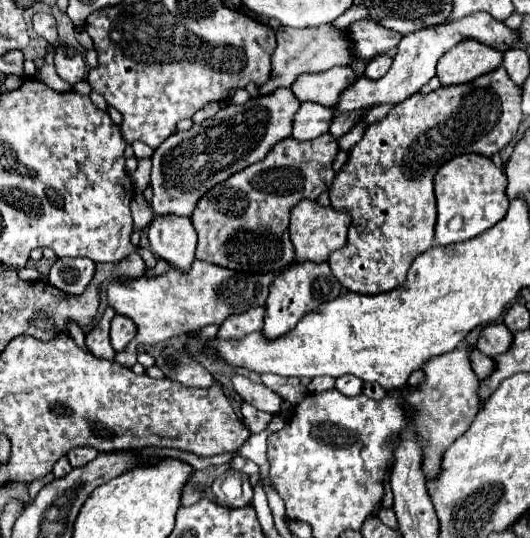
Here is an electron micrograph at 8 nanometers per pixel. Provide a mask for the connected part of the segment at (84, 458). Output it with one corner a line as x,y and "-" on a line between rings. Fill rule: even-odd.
74,448
68,452
68,460
72,466
84,466
94,460
94,456
98,456
96,448

